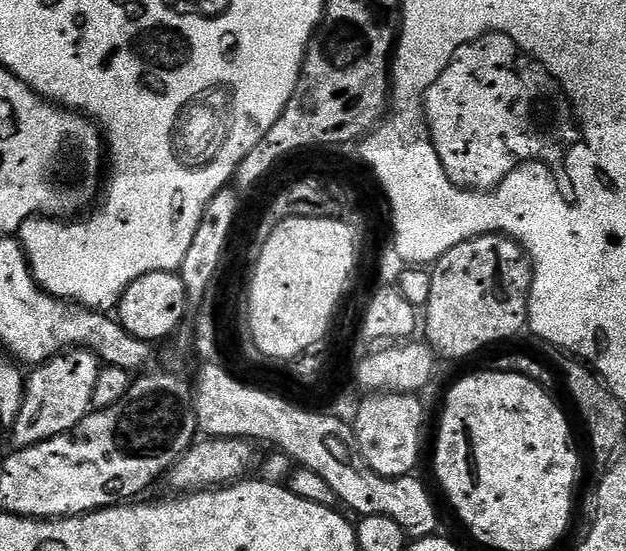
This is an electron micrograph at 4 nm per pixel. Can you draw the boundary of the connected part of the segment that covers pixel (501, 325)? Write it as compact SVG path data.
M485 233L451 247L431 269L431 299L423 307L424 340L438 358L461 361L488 345L509 341L529 320L533 265L513 238Z

